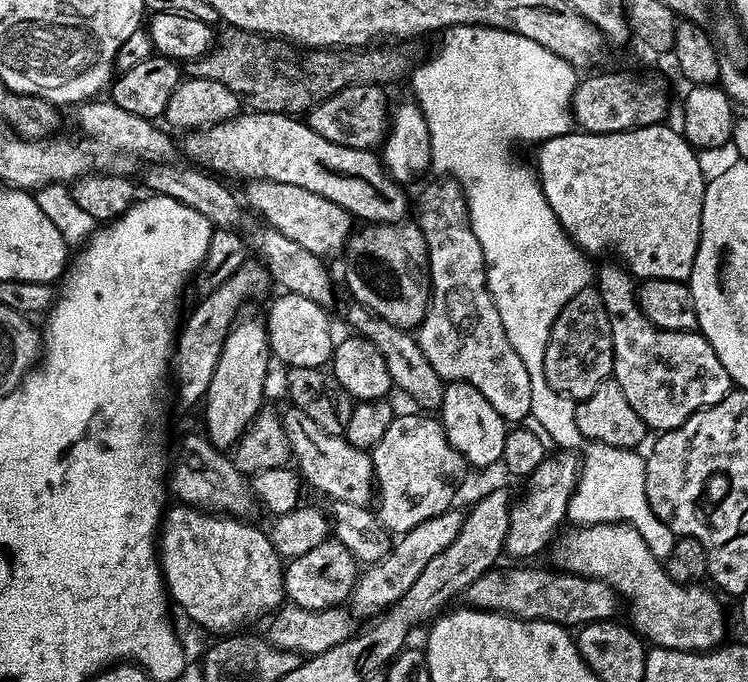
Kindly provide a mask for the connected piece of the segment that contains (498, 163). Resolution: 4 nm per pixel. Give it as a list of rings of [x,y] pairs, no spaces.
[[[467,24],[447,29],[445,36],[448,37],[440,53],[412,72],[414,100],[428,127],[432,155],[430,168],[436,174],[458,181],[464,191],[468,224],[484,255],[488,293],[514,354],[522,359],[524,352],[513,346],[536,344],[536,340],[520,340],[520,336],[536,336],[536,332],[544,332],[548,340],[554,318],[558,318],[562,306],[593,283],[594,272],[591,267],[588,269],[589,259],[564,233],[558,218],[550,210],[539,179],[529,169],[528,173],[512,164],[507,140],[543,142],[555,136],[565,136],[574,124],[570,103],[578,83],[578,72],[567,60],[558,58],[558,54],[550,54],[550,50],[538,46],[538,42],[530,42],[530,38],[504,32],[501,28]]]

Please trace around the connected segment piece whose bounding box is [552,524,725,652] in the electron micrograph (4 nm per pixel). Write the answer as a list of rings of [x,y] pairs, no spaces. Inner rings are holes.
[[[585,524],[583,526],[573,527],[570,531],[573,532],[568,532],[560,541],[558,541],[559,539],[555,541],[555,544],[557,543],[556,549],[552,552],[553,558],[556,559],[555,567],[566,572],[572,572],[576,576],[589,576],[595,580],[606,582],[616,591],[617,597],[624,599],[625,596],[625,598],[628,599],[629,604],[628,612],[632,615],[632,621],[630,621],[631,627],[635,629],[645,641],[651,642],[657,648],[677,648],[683,652],[707,652],[717,647],[717,645],[725,639],[725,637],[723,638],[724,608],[716,601],[717,593],[715,591],[712,591],[713,593],[707,592],[707,590],[704,589],[704,586],[701,586],[700,584],[679,584],[670,579],[667,570],[664,569],[663,563],[661,563],[658,557],[648,549],[646,542],[643,541],[643,536],[638,534],[638,530],[630,527],[628,524]]]

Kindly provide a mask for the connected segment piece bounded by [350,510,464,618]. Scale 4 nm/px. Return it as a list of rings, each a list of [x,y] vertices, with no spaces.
[[[449,510],[414,526],[414,530],[403,533],[397,539],[400,541],[397,544],[395,541],[382,559],[367,565],[357,575],[356,585],[352,587],[350,597],[351,611],[360,618],[372,615],[375,617],[397,604],[402,598],[402,594],[406,594],[406,590],[410,590],[410,586],[418,578],[418,574],[422,574],[426,562],[430,562],[430,558],[434,558],[434,554],[442,554],[442,550],[446,550],[446,546],[450,546],[450,542],[454,542],[454,538],[458,538],[458,530],[463,521],[464,516],[461,513]]]

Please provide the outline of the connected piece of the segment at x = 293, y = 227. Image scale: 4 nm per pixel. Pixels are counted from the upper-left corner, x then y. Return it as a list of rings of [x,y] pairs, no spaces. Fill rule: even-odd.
[[[253,180],[247,185],[248,204],[257,208],[265,216],[267,223],[277,228],[286,238],[298,242],[302,250],[310,250],[310,254],[321,258],[329,258],[343,253],[348,237],[354,231],[354,217],[342,206],[330,202],[330,198],[322,198],[322,194],[314,194],[310,190],[302,190],[302,186],[276,184],[272,180]]]

